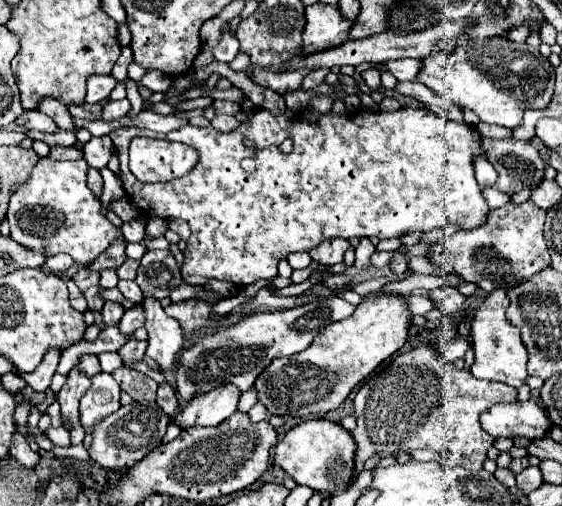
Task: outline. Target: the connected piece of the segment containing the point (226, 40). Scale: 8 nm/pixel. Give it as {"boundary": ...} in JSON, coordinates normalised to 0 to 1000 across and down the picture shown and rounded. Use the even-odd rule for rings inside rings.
{"boundary":[[[407,47],[397,51],[397,67],[393,67],[393,79],[390,87],[379,95],[379,107],[383,107],[383,119],[390,123],[411,123],[425,103],[425,79],[415,71]]]}

